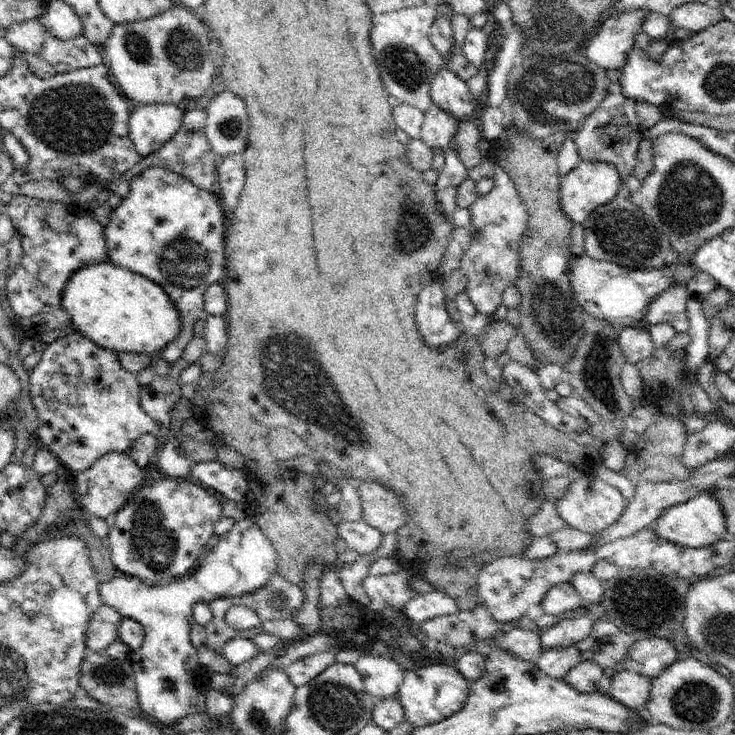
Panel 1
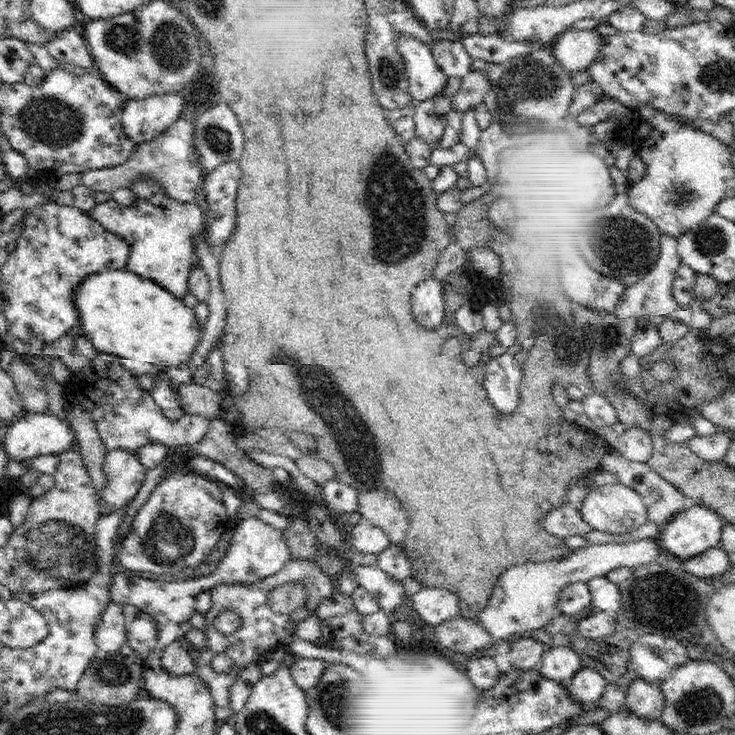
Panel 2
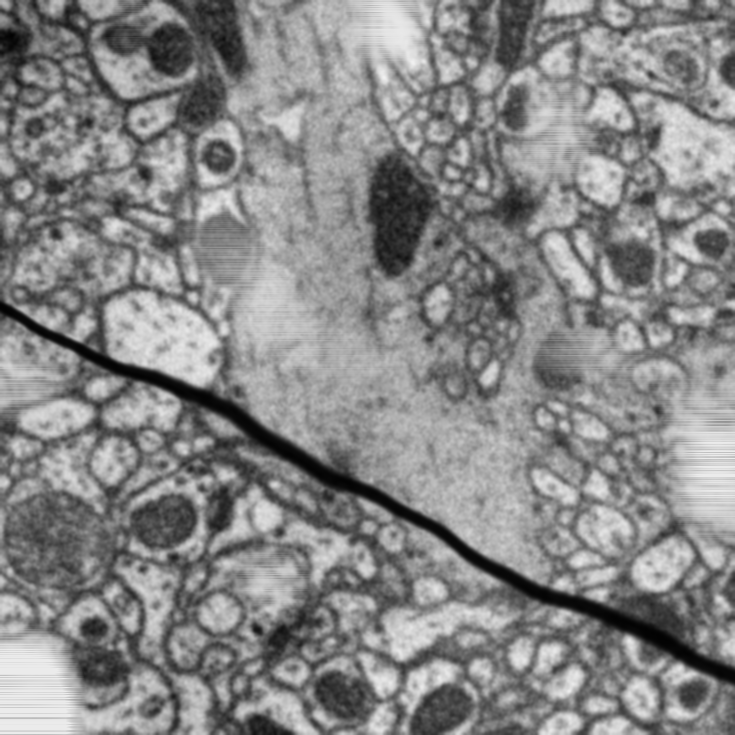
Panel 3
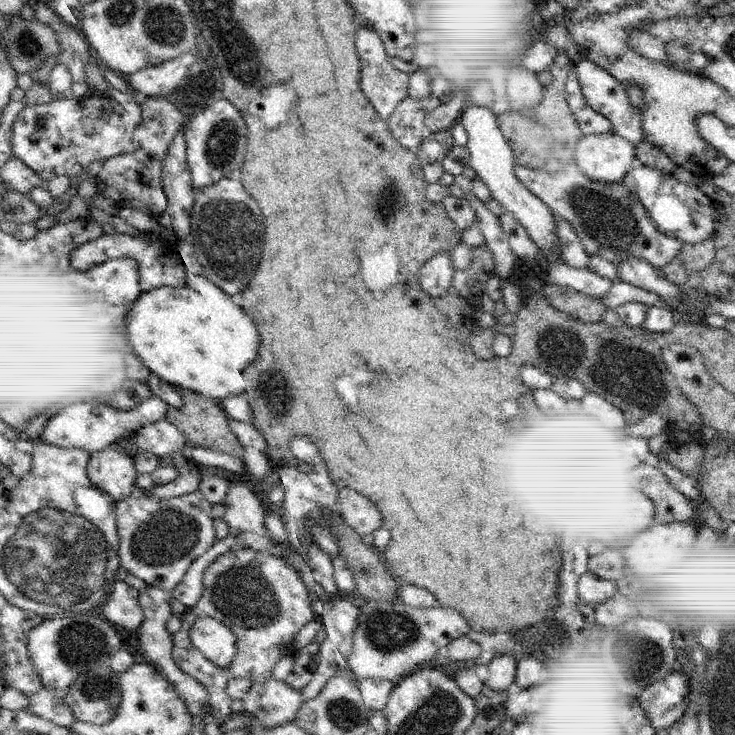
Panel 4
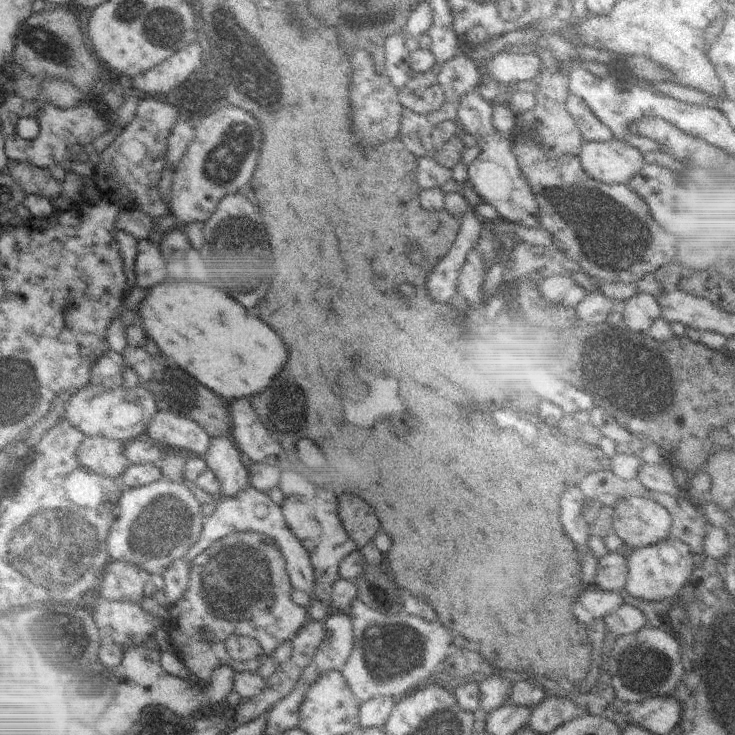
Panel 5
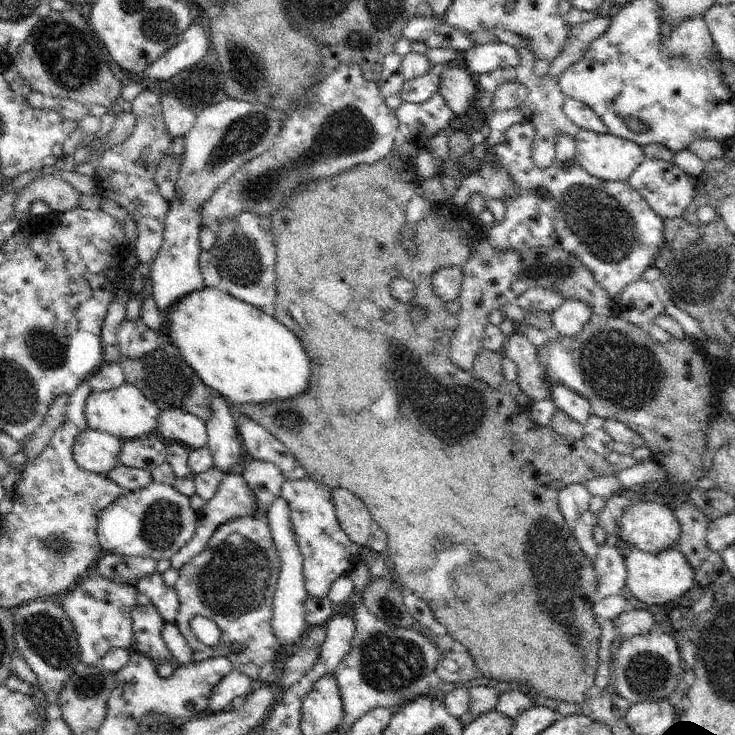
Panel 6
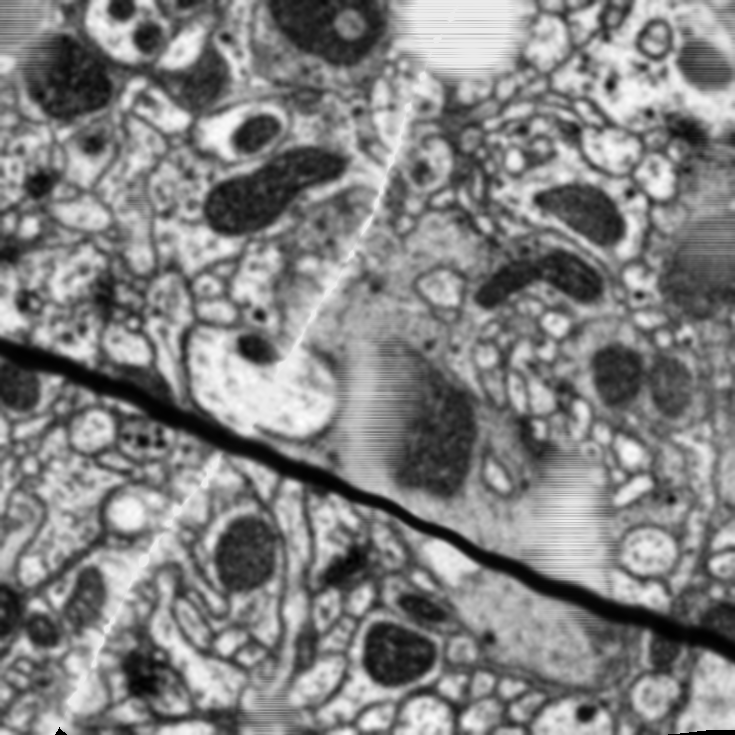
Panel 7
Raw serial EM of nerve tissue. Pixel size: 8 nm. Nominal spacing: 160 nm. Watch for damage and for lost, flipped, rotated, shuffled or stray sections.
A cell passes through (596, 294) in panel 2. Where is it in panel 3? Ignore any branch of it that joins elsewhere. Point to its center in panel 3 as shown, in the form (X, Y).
(577, 282)

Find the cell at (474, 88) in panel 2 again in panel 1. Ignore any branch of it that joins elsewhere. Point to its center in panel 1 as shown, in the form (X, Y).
(466, 143)

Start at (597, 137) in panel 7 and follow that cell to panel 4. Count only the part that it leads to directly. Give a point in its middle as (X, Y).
(607, 157)

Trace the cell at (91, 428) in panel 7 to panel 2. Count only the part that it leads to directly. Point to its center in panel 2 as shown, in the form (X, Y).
(124, 474)

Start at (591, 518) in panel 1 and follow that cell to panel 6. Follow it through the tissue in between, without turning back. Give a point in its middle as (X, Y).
(650, 525)

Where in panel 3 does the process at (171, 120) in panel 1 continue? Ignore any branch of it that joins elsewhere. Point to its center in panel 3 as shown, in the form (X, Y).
(148, 119)

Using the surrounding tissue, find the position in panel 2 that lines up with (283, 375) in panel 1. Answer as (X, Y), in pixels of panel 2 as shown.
(293, 374)

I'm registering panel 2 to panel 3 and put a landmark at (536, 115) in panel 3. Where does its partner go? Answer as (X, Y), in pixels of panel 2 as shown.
(528, 112)

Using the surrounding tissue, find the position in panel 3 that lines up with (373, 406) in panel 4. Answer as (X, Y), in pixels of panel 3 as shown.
(370, 429)

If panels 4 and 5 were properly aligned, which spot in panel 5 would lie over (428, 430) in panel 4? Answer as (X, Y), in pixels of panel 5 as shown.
(432, 439)

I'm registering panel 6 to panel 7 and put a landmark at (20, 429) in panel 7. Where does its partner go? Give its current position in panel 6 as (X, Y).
(16, 442)

